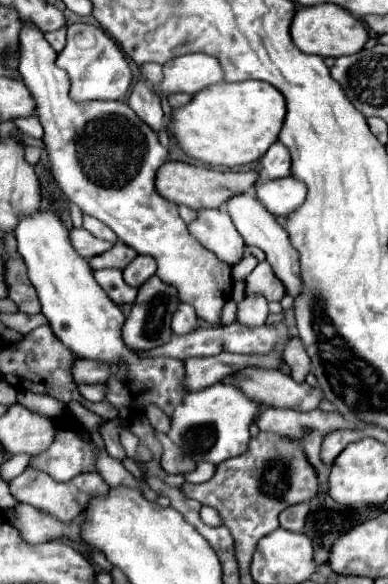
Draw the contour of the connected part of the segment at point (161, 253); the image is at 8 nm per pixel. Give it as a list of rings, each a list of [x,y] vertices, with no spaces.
[[[23,25],[21,35],[21,61],[19,61],[19,73],[23,77],[23,83],[31,91],[37,107],[35,115],[39,117],[43,129],[45,129],[45,145],[49,151],[51,167],[55,181],[59,183],[61,191],[75,203],[79,209],[99,221],[103,221],[119,239],[133,247],[141,255],[151,255],[157,261],[157,277],[165,283],[171,283],[179,291],[179,299],[193,305],[197,315],[209,323],[221,321],[221,309],[229,299],[233,279],[231,279],[231,267],[227,263],[221,263],[217,255],[211,251],[205,251],[197,239],[193,239],[187,231],[185,221],[177,213],[177,205],[171,201],[165,201],[157,189],[155,189],[155,175],[159,167],[167,161],[167,149],[159,143],[157,133],[147,127],[147,123],[125,103],[125,101],[87,101],[87,103],[75,103],[69,97],[69,77],[65,71],[61,71],[55,65],[55,51],[45,43],[45,37],[37,27]]]

